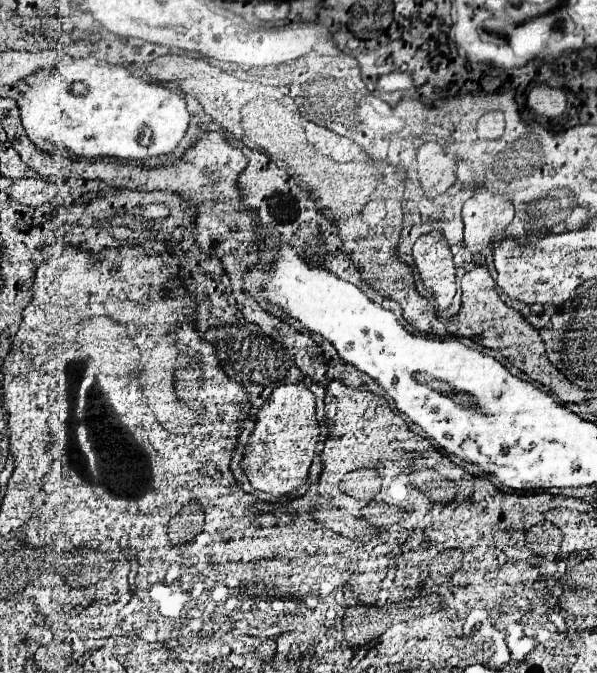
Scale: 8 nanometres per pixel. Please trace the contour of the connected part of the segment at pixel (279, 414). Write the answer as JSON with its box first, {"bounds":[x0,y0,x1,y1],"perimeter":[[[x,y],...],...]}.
{"bounds":[240,383,320,497],"perimeter":[[[302,383],[278,385],[266,399],[266,403],[258,407],[254,421],[256,427],[250,433],[244,457],[240,461],[242,471],[246,473],[254,489],[272,493],[274,497],[294,491],[308,477],[308,469],[320,435],[314,395]]]}

